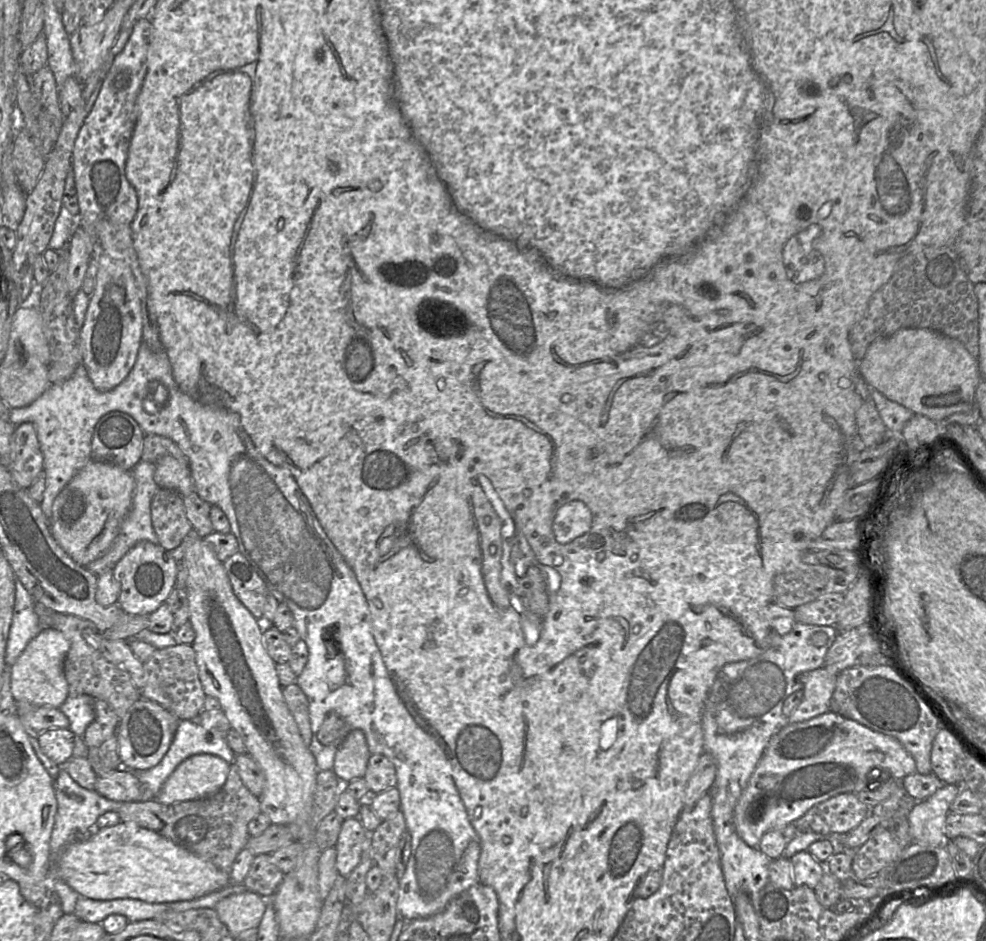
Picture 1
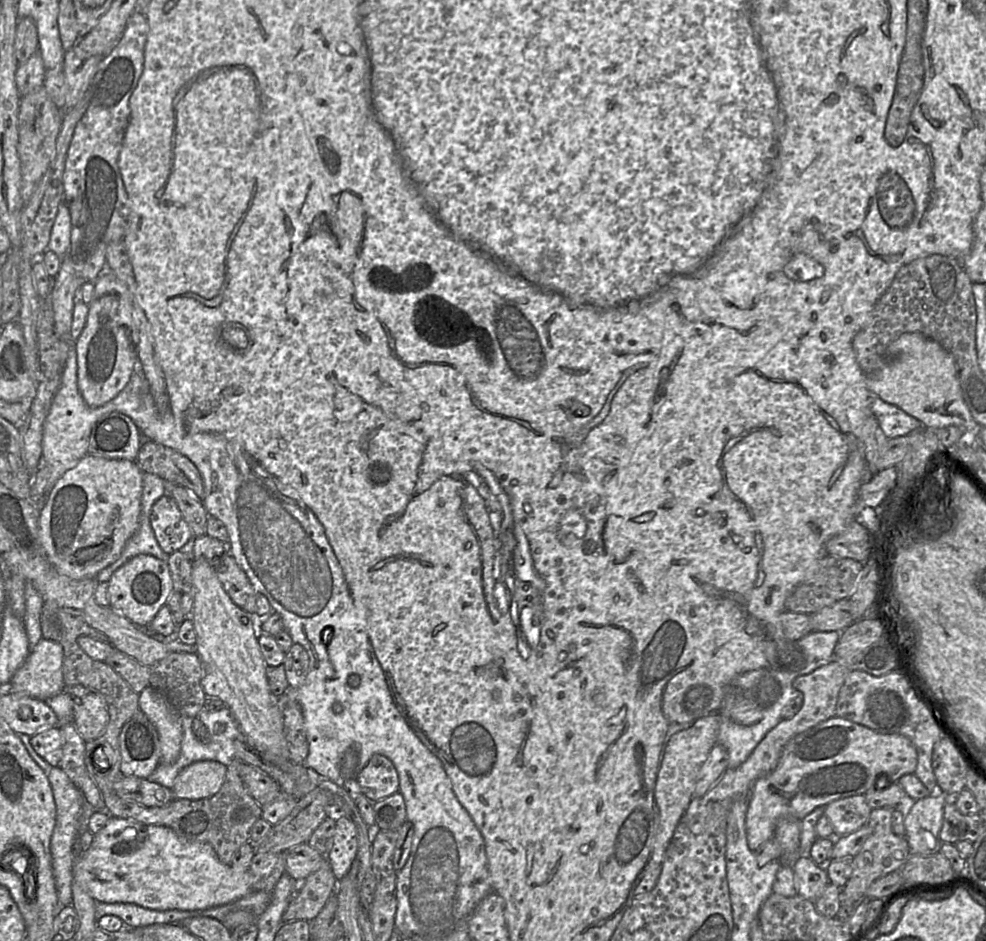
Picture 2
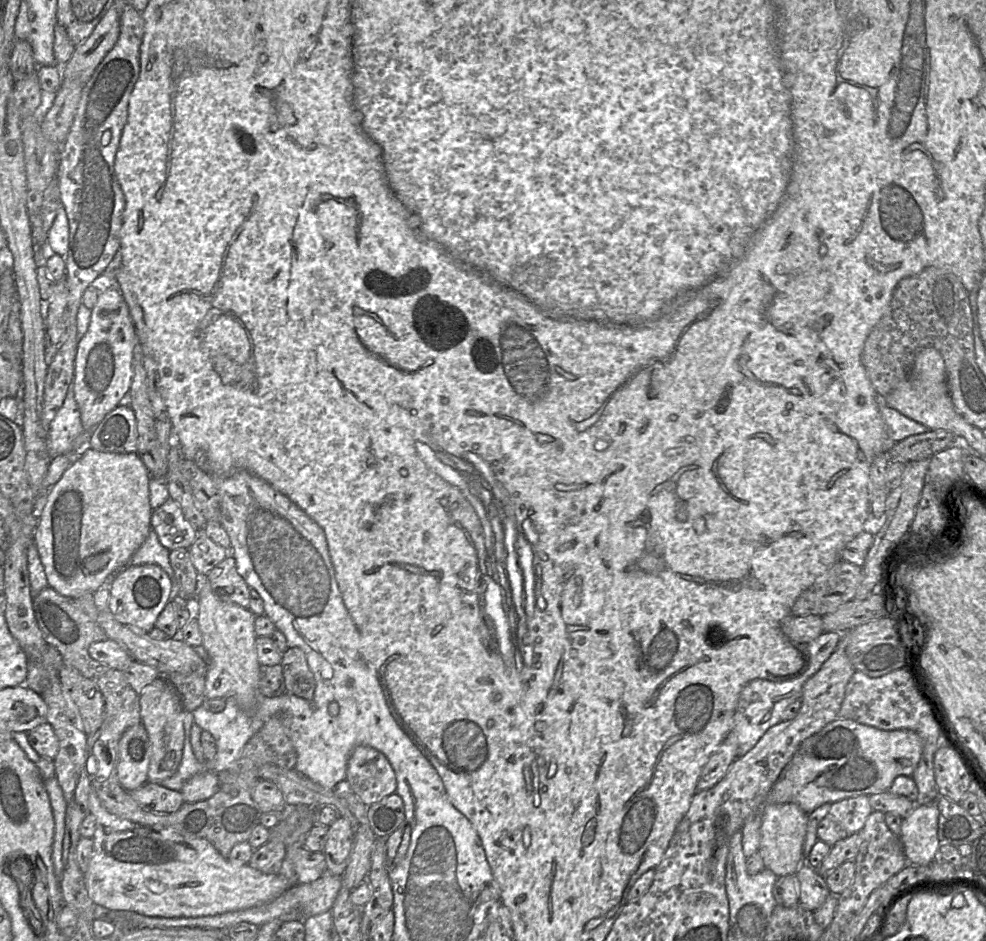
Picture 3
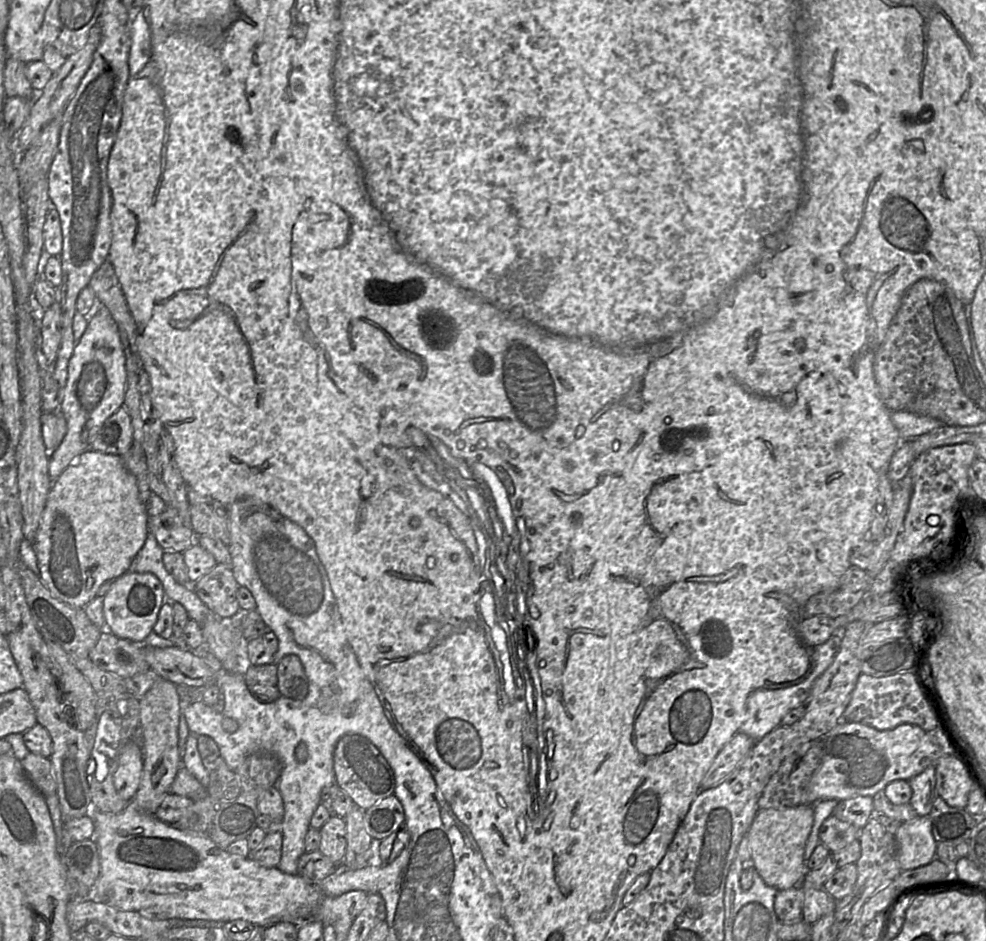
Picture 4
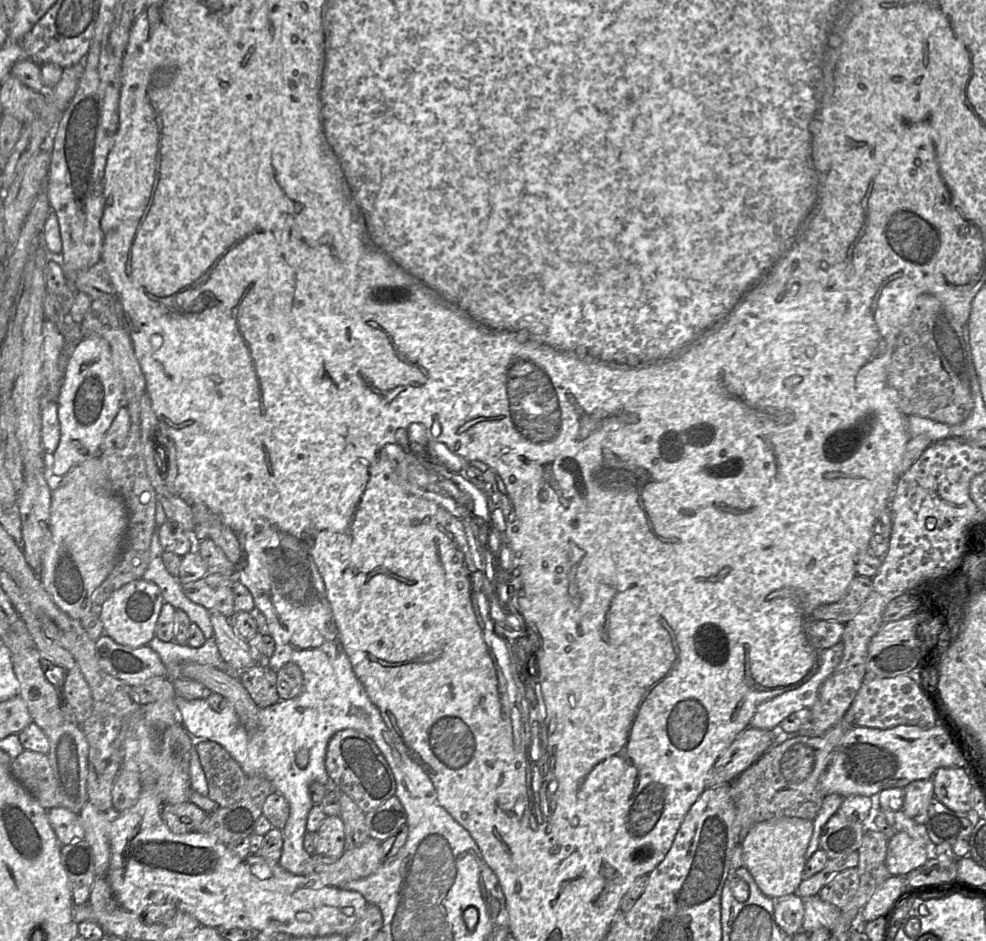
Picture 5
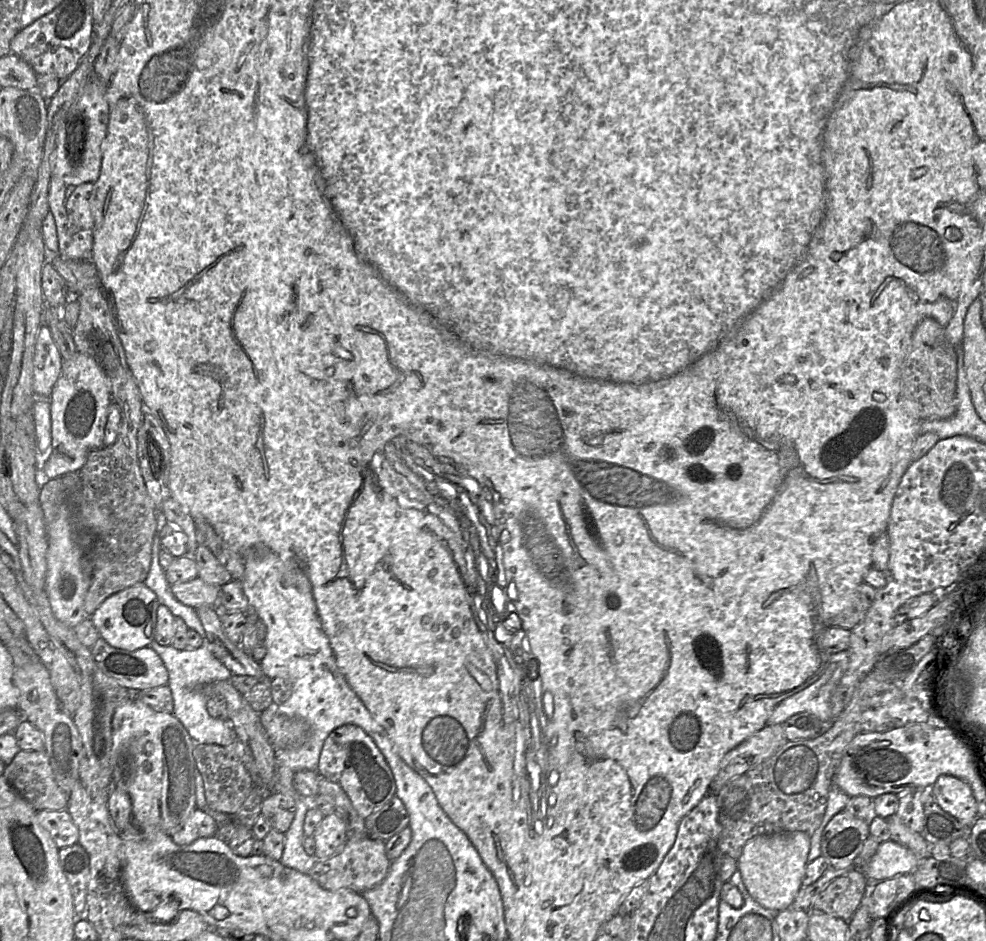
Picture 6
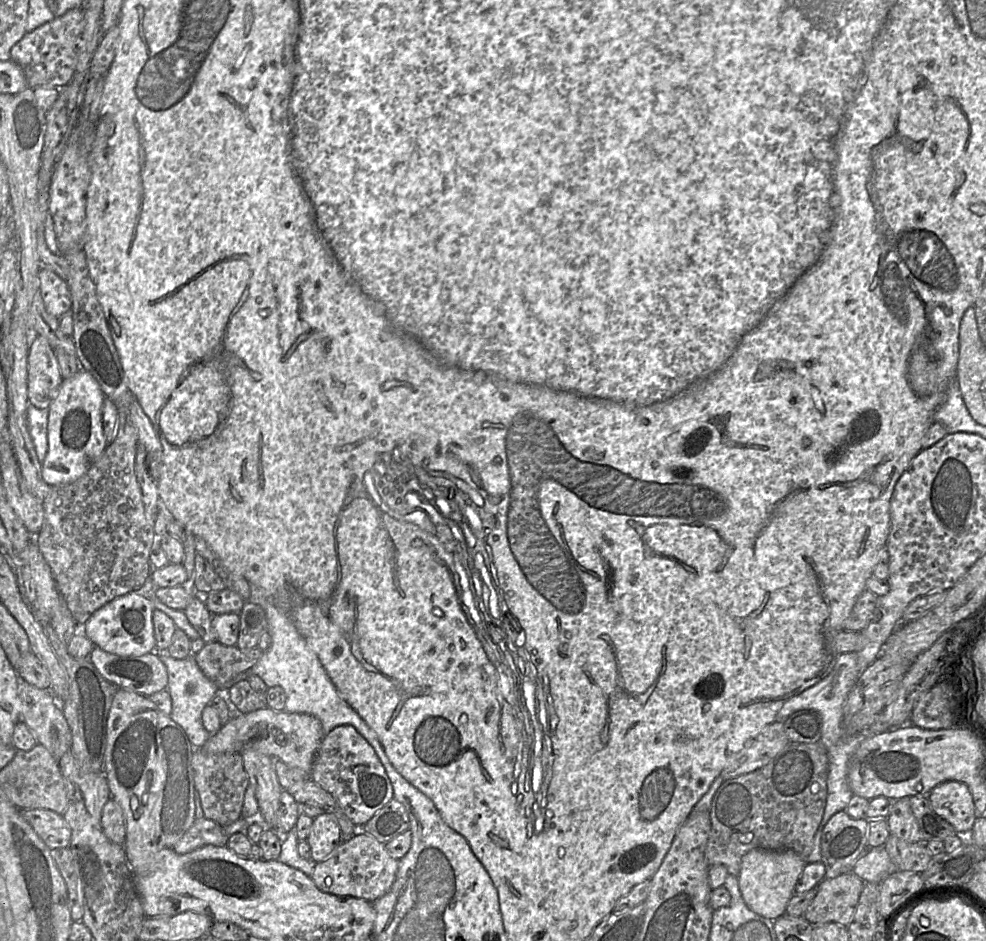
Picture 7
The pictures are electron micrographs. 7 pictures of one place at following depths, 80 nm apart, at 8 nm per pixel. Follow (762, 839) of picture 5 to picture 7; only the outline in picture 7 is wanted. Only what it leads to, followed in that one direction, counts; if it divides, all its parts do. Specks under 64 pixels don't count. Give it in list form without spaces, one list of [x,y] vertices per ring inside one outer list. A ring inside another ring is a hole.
[[[760,848],[750,850],[742,858],[738,875],[739,889],[747,907],[773,921],[784,915],[805,864],[806,862],[792,850],[771,851]]]

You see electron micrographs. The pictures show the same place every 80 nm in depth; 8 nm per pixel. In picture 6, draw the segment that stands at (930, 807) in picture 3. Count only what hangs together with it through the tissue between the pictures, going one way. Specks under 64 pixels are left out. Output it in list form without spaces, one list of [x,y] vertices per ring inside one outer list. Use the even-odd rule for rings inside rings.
[[[889,839],[879,844],[873,857],[862,865],[862,871],[873,883],[912,873],[918,864],[918,857],[911,850]]]

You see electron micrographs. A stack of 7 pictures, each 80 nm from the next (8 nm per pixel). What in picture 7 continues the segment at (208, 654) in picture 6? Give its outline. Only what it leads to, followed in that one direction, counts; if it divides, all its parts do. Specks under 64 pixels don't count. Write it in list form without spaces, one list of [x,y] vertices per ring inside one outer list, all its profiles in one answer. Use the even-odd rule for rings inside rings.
[[[155,648],[155,652],[167,670],[168,682],[166,689],[172,701],[172,710],[169,716],[182,727],[195,748],[201,747],[212,735],[204,728],[201,714],[218,688],[202,673],[195,661],[194,655],[191,654],[184,659],[175,659],[169,655],[167,649],[160,650]]]

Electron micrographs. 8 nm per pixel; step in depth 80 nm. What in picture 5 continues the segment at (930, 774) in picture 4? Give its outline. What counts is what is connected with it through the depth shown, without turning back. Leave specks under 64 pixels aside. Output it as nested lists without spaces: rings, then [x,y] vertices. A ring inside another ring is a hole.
[[[932,778],[913,781],[904,790],[901,810],[917,824],[925,824],[930,800],[934,797]]]

